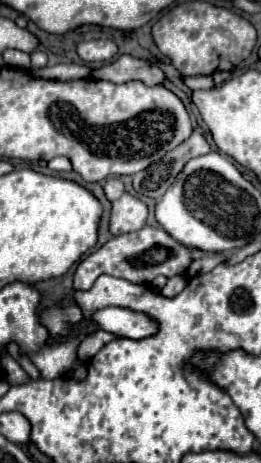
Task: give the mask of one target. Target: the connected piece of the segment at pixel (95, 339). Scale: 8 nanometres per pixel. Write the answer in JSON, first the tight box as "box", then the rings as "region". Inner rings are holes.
{"box":[78,332,114,362],"region":[[[96,332],[96,334],[88,336],[88,338],[84,338],[84,340],[80,342],[80,346],[78,346],[78,358],[80,358],[82,362],[88,362],[104,344],[108,344],[108,342],[112,342],[112,340],[114,340],[112,334],[104,334],[104,332]]]}

